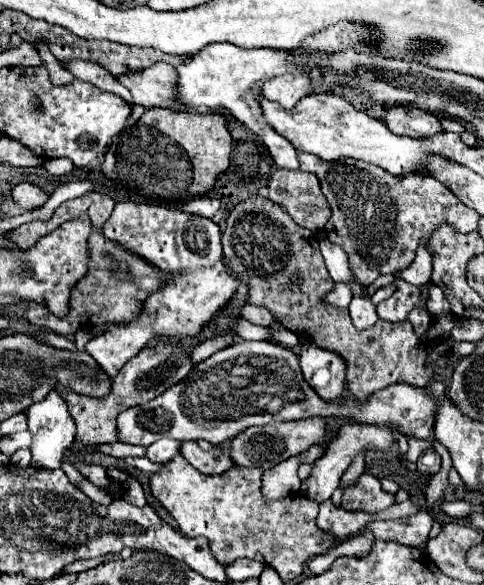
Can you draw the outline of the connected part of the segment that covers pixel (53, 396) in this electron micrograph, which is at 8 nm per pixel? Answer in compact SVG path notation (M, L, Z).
M52 389L48 397L40 403L32 403L26 411L28 417L28 431L32 433L32 465L40 469L60 469L64 461L64 453L68 447L72 447L76 437L76 425L72 423L72 417L68 415L68 409L64 407L64 401L60 399L58 391Z

